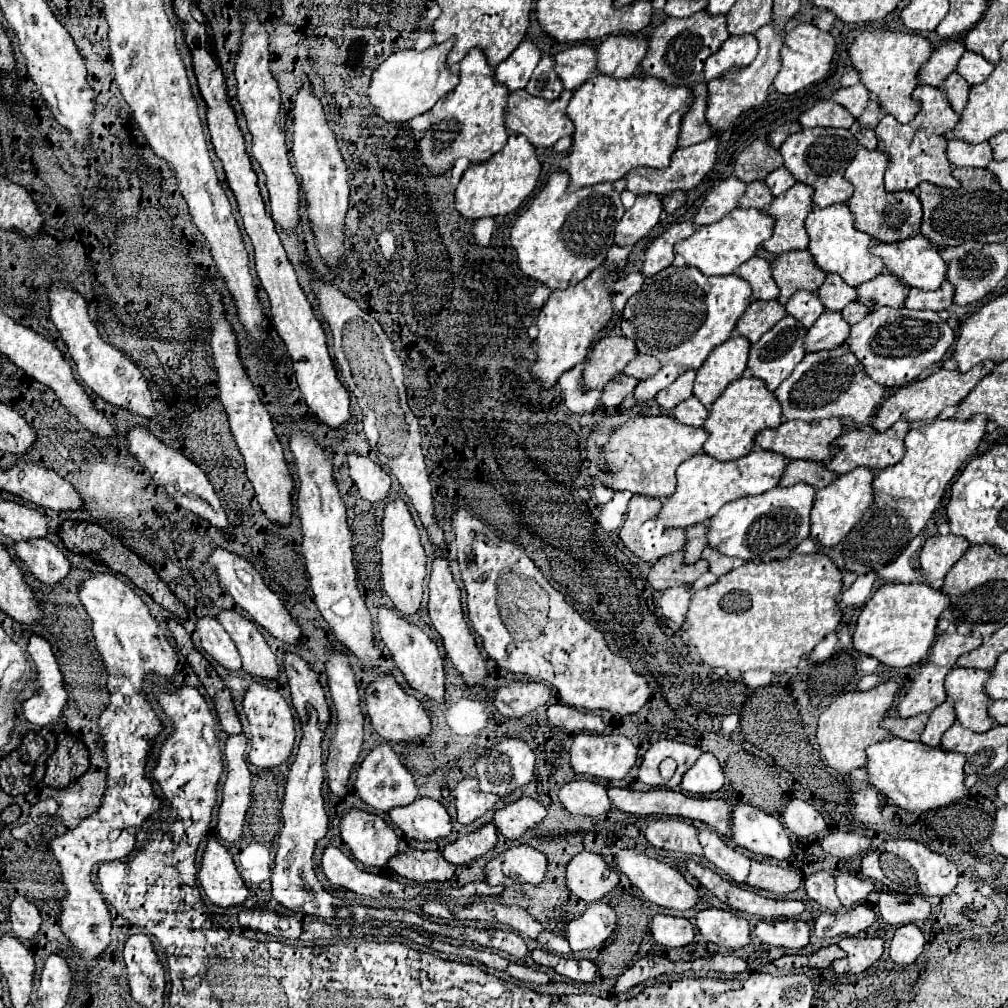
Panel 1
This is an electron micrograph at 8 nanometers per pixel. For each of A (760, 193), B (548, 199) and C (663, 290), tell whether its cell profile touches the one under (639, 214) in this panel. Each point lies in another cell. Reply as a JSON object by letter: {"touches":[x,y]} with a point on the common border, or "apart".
{"A":"apart","B":{"touches":[615,227]},"C":"apart"}

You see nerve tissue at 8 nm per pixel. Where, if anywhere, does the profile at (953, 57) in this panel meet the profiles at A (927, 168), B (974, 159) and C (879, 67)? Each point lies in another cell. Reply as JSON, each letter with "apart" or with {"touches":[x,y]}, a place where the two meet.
{"A":{"touches":[928,85]},"B":"apart","C":{"touches":[921,65]}}

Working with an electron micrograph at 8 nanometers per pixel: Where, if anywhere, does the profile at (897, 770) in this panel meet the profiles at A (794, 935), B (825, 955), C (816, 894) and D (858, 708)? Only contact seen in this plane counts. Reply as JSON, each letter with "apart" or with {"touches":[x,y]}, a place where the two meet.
{"A":"apart","B":"apart","C":"apart","D":{"touches":[867,748]}}

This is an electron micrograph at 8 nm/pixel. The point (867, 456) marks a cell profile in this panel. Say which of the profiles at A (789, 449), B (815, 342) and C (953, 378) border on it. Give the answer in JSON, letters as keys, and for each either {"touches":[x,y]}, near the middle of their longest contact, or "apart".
{"A":{"touches":[833,446]},"B":"apart","C":{"touches":[890,426]}}

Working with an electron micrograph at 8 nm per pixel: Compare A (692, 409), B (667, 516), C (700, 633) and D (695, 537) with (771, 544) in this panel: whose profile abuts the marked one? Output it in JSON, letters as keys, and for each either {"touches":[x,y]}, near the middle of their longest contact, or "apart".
{"A":"apart","B":{"touches":[738,499]},"C":{"touches":[770,560]},"D":{"touches":[705,533]}}

